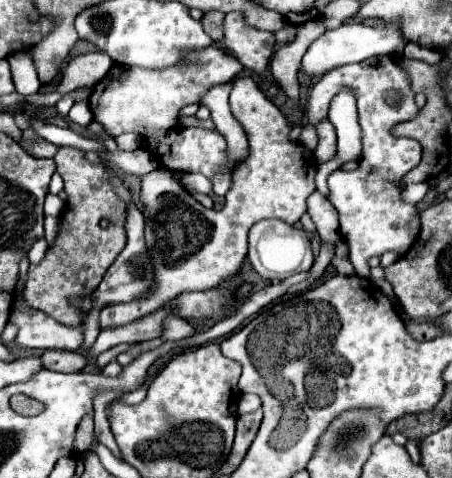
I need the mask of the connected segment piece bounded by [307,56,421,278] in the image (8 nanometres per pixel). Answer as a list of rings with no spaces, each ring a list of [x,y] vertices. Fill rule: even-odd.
[[[377,56],[357,64],[345,64],[327,72],[311,90],[307,118],[315,126],[319,120],[327,118],[331,98],[341,92],[351,90],[357,98],[359,108],[359,124],[363,130],[363,154],[359,160],[359,168],[355,172],[335,170],[329,174],[329,202],[339,212],[341,222],[341,236],[349,246],[349,258],[355,266],[357,276],[369,276],[367,260],[371,256],[381,256],[387,250],[395,250],[405,254],[407,248],[413,244],[413,234],[407,228],[407,222],[417,214],[413,204],[401,202],[401,178],[421,162],[421,144],[409,138],[395,138],[389,130],[397,122],[405,122],[417,116],[419,108],[413,100],[413,90],[409,86],[407,72],[397,64],[395,58]],[[397,90],[405,96],[399,106],[391,106],[385,102],[385,96]]]

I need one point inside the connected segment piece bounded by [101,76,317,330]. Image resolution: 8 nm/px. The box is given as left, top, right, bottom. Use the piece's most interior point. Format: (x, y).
(274, 181)

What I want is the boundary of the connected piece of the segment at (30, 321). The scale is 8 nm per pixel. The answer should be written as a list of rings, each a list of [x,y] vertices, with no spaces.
[[[19,302],[13,304],[9,322],[19,328],[15,342],[23,348],[41,348],[41,350],[79,350],[83,344],[83,326],[66,326],[44,312],[32,309],[30,316],[21,308]]]

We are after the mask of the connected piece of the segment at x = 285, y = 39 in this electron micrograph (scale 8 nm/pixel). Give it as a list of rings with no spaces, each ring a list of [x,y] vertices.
[[[287,24],[281,30],[274,32],[274,34],[275,34],[276,42],[277,42],[275,46],[280,47],[295,39],[297,34],[297,27],[294,25]]]

